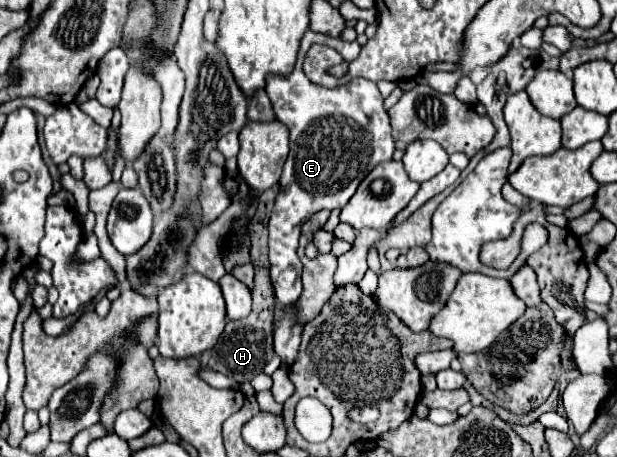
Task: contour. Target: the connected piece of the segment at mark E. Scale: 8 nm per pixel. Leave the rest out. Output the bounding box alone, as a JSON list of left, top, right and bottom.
[265,31,395,305]

